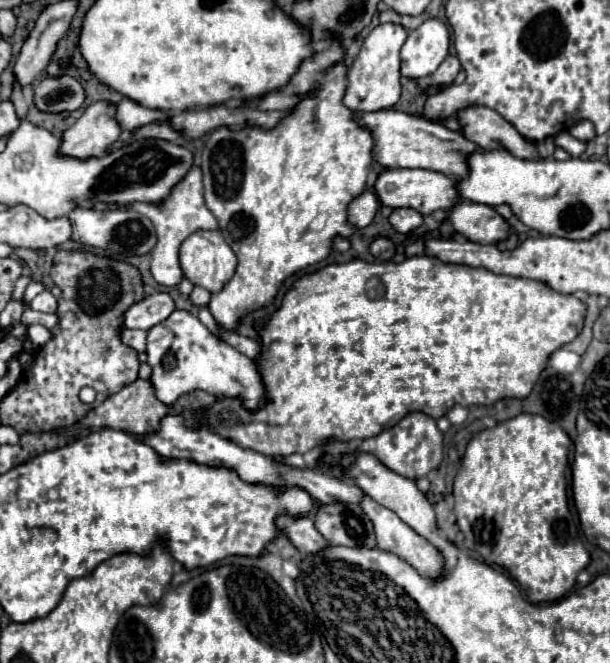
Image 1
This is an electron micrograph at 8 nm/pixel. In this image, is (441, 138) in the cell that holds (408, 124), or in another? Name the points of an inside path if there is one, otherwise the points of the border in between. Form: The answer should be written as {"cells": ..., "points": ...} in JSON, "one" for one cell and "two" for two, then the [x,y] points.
{"cells":"one","points":[[437,130]]}

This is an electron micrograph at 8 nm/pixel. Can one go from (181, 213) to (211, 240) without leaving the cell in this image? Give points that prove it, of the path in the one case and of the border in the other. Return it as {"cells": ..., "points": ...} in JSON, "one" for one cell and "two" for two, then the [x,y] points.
{"cells":"two","points":[[184,277],[179,261],[179,249],[183,241],[199,229],[218,230]]}

